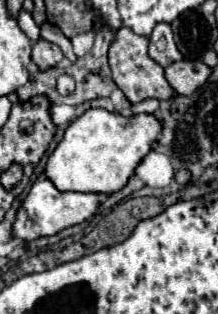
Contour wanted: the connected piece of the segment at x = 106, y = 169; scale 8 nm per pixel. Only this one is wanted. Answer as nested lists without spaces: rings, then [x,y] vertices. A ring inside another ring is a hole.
[[[89,109],[67,127],[63,141],[47,161],[45,175],[59,191],[115,193],[127,185],[141,159],[153,149],[161,129],[163,123],[149,113],[123,117],[107,109]]]

